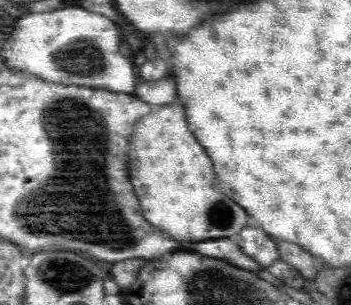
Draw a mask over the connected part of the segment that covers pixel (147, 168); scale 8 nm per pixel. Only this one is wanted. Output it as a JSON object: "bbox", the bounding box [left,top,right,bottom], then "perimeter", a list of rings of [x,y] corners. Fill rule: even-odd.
{"bbox":[128,103,250,244],"perimeter":[[[180,103],[152,106],[148,117],[142,117],[142,121],[134,125],[128,155],[130,183],[140,199],[144,217],[172,239],[191,244],[226,237],[235,240],[242,229],[248,228],[250,217],[246,211],[216,187],[212,163],[186,129]]]}

